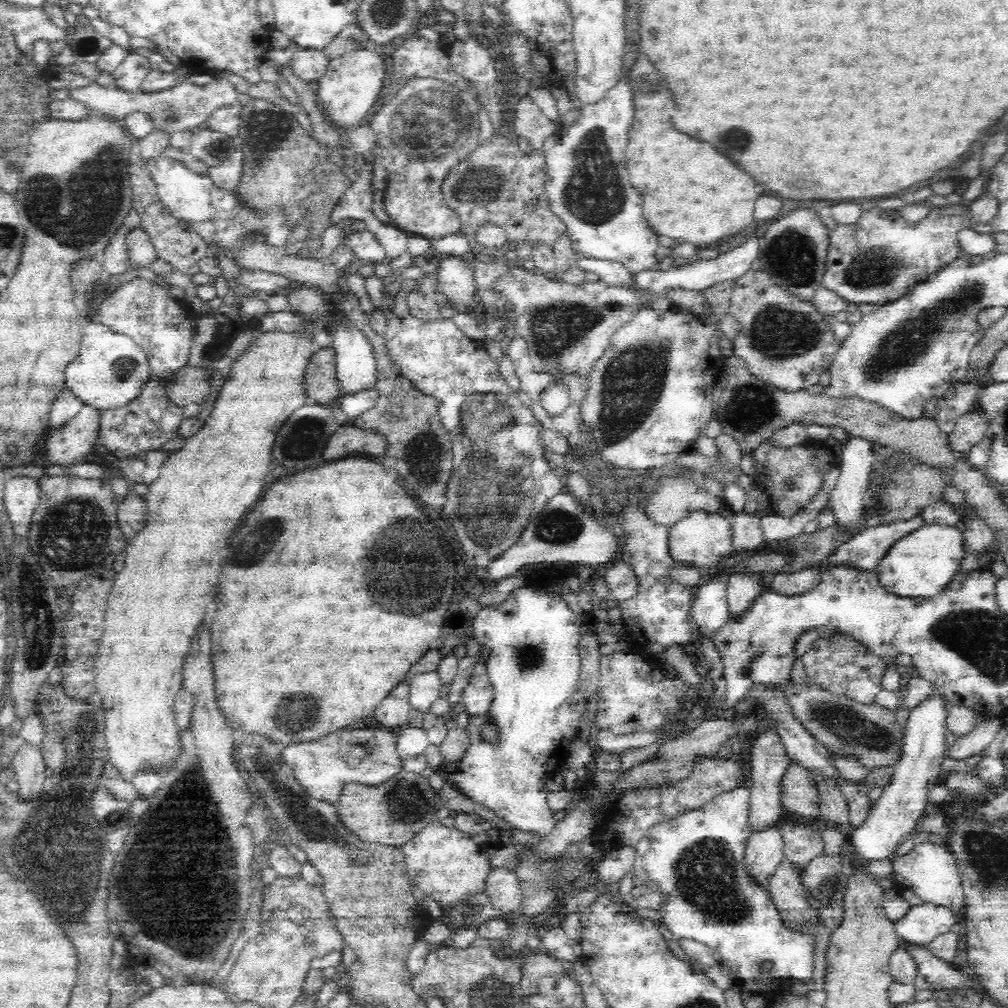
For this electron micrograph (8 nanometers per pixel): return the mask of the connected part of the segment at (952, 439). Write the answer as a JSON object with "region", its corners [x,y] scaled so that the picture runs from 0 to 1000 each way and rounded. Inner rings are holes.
{"region":[[[966,407],[950,417],[946,427],[939,433],[942,444],[955,453],[965,442],[979,434],[980,421],[975,413]]]}

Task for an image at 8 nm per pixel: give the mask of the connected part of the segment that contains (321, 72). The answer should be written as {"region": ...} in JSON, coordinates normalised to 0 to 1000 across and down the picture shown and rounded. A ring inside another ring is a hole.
{"region":[[[296,49],[287,63],[290,72],[302,81],[315,80],[323,74],[325,57],[318,50]]]}

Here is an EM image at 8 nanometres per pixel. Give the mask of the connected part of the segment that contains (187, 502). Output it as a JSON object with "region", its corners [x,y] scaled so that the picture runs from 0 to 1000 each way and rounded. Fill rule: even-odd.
{"region":[[[280,329],[264,330],[256,339],[250,340],[250,343],[236,355],[230,364],[229,374],[221,381],[211,400],[212,409],[210,409],[210,413],[203,417],[203,422],[198,426],[198,429],[186,435],[183,442],[167,453],[167,456],[159,463],[155,476],[147,481],[147,490],[142,494],[146,500],[146,519],[143,526],[140,526],[131,536],[127,537],[123,563],[119,567],[114,568],[115,571],[104,605],[103,631],[101,631],[101,637],[98,636],[99,643],[96,645],[94,657],[95,683],[99,685],[97,688],[101,692],[100,698],[103,702],[99,705],[103,706],[101,710],[105,714],[103,730],[107,750],[109,750],[107,756],[111,756],[117,762],[117,771],[124,776],[131,776],[133,772],[137,772],[143,766],[155,766],[160,771],[165,770],[169,763],[173,762],[173,758],[179,754],[179,748],[181,748],[180,724],[174,711],[173,692],[175,687],[182,681],[182,661],[187,643],[188,643],[190,629],[194,629],[194,621],[200,617],[202,605],[214,589],[216,571],[218,571],[218,558],[220,558],[220,552],[216,546],[222,540],[226,540],[226,536],[230,534],[230,528],[236,524],[234,520],[238,520],[242,516],[242,510],[252,502],[252,498],[258,496],[258,488],[262,486],[262,474],[264,474],[271,457],[270,442],[272,437],[270,435],[272,435],[272,431],[278,427],[278,423],[284,419],[284,415],[290,409],[306,399],[300,383],[300,373],[302,373],[302,363],[304,363],[308,351],[313,346],[307,337],[301,336],[301,333],[281,331]]]}

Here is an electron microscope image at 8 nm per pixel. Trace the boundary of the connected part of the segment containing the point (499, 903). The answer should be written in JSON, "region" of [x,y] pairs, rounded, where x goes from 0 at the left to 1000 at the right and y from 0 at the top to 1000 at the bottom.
{"region":[[[488,862],[482,873],[482,888],[495,908],[515,903],[519,894],[517,875],[504,862]]]}

